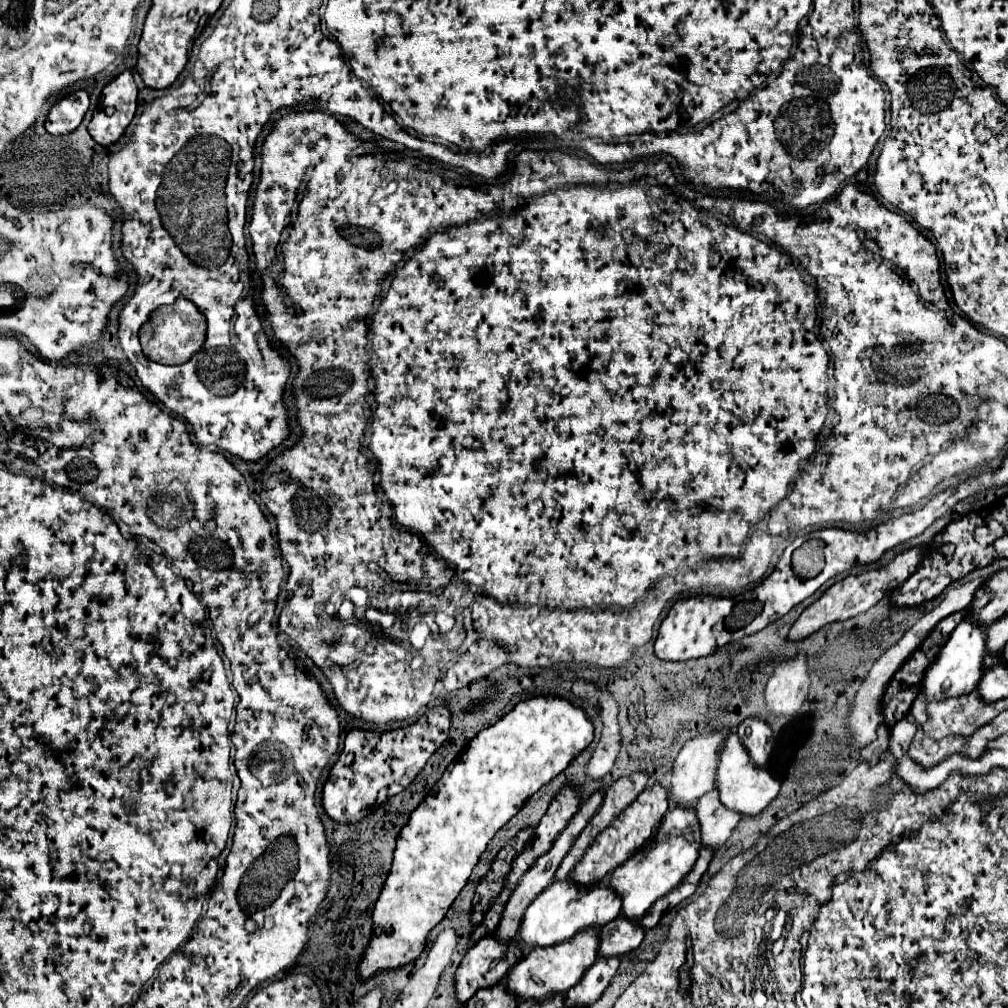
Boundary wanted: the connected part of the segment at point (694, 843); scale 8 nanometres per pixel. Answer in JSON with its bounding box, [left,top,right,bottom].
[608,805,702,921]

